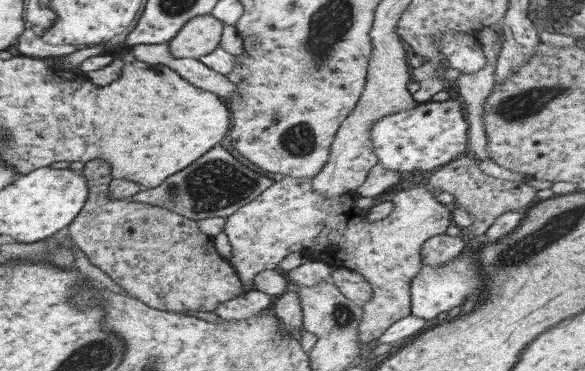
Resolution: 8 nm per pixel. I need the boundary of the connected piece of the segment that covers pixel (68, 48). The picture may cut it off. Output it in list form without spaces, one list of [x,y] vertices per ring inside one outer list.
[[[29,28],[23,29],[23,32],[17,37],[16,44],[17,52],[33,58],[47,60],[52,56],[64,57],[69,55],[83,46],[73,46],[71,44],[47,44],[43,42]]]

